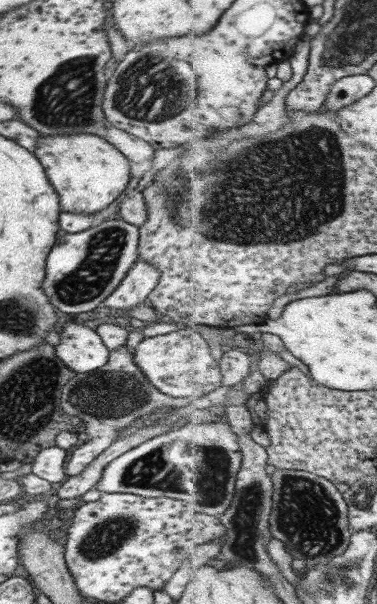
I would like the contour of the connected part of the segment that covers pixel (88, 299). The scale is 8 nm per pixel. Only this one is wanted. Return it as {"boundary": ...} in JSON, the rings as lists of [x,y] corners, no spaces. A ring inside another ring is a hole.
{"boundary":[[[107,219],[94,227],[77,233],[60,233],[56,237],[56,243],[50,247],[44,270],[46,275],[42,279],[42,292],[46,294],[48,302],[62,314],[79,314],[84,311],[92,311],[101,301],[104,301],[116,289],[120,279],[126,275],[128,267],[138,259],[138,230],[137,226],[122,221],[122,219]]]}

